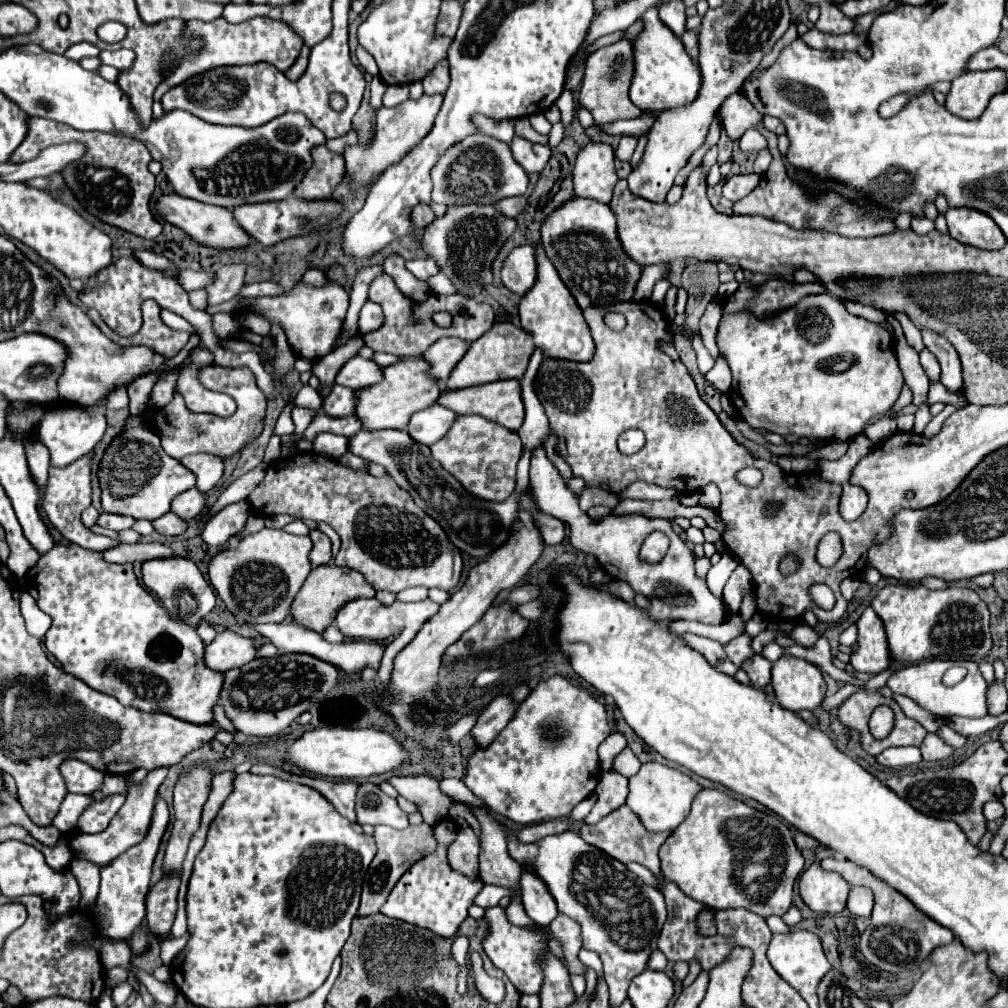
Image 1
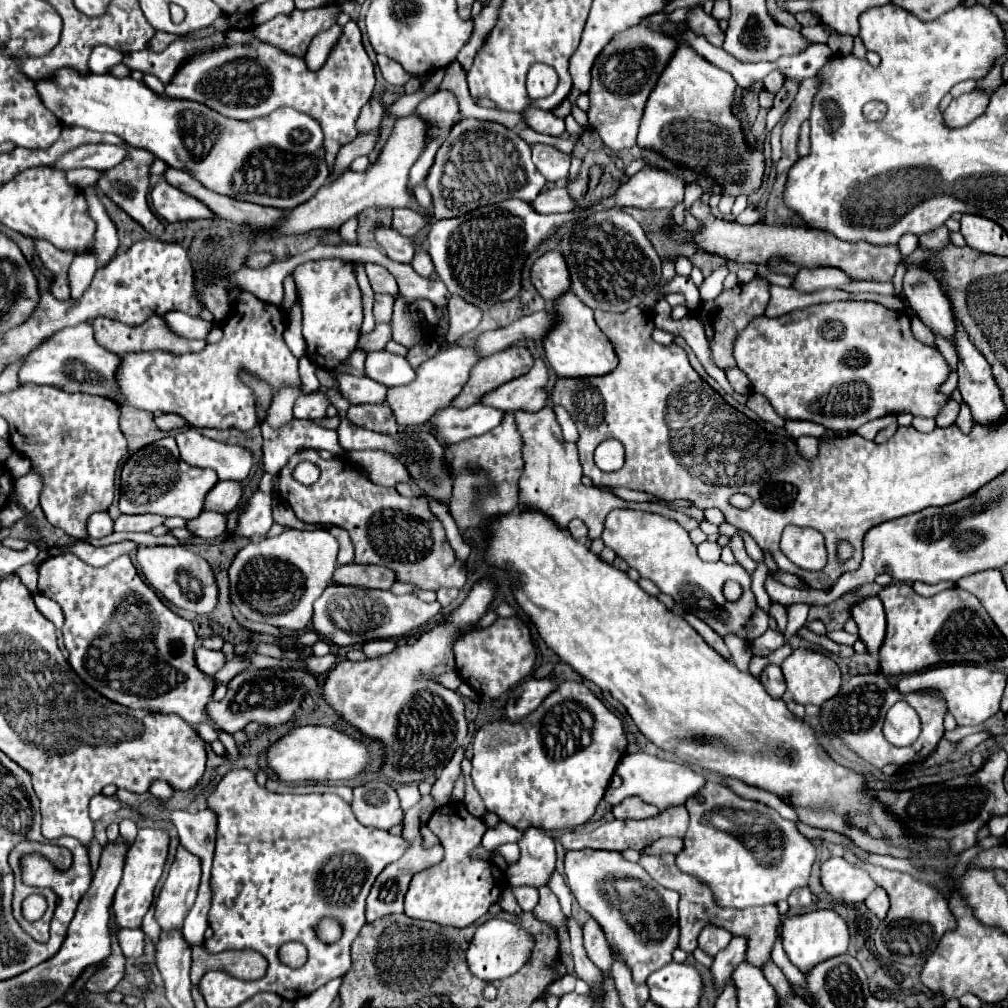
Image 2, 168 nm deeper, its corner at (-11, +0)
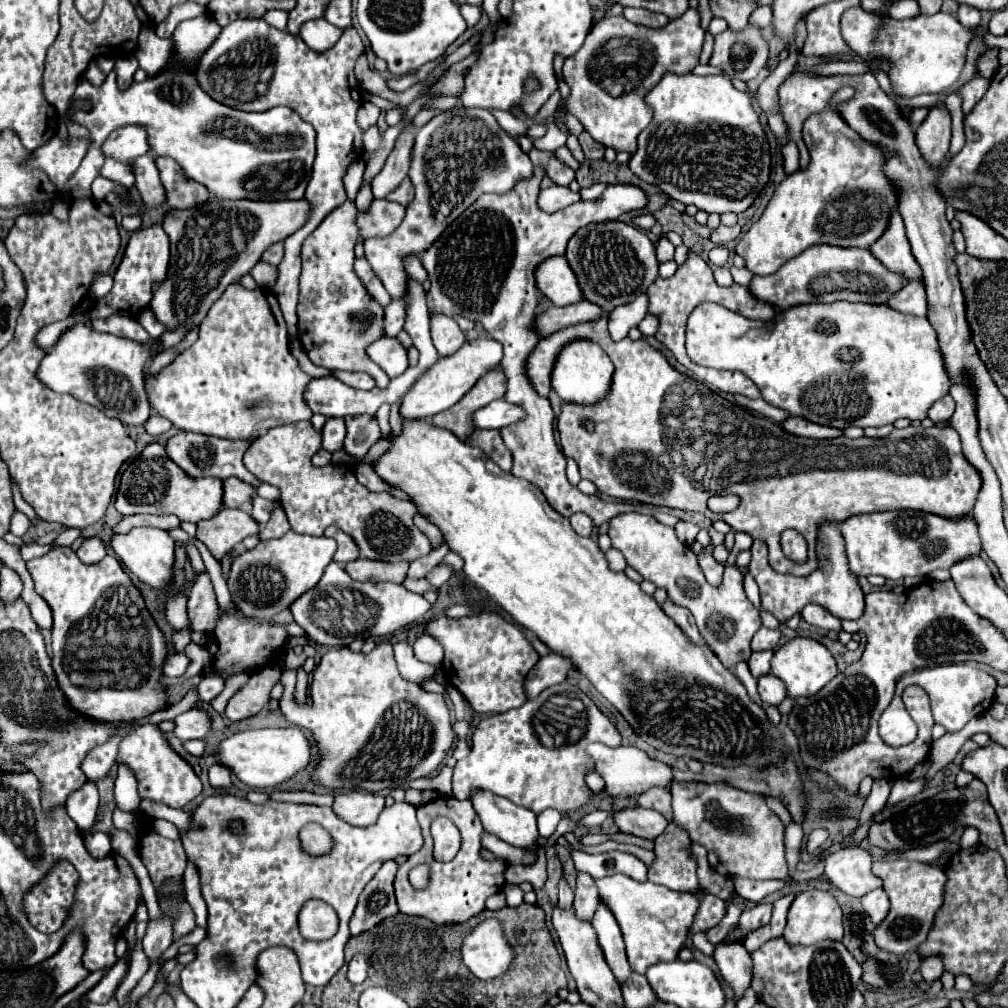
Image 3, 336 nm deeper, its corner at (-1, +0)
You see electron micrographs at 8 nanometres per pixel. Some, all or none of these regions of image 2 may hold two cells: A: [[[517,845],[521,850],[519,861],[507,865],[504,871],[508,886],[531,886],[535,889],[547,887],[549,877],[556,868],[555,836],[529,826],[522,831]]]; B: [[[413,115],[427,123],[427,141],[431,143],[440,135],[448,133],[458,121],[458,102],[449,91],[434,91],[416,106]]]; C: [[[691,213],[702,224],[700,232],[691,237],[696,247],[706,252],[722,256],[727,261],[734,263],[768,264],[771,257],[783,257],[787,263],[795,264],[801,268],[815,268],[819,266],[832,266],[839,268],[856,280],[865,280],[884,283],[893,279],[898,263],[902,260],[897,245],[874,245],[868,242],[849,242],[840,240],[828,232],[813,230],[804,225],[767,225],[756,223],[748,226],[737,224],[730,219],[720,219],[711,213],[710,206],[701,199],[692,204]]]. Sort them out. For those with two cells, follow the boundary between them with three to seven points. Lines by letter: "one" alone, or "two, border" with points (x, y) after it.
A: one
B: one
C: one

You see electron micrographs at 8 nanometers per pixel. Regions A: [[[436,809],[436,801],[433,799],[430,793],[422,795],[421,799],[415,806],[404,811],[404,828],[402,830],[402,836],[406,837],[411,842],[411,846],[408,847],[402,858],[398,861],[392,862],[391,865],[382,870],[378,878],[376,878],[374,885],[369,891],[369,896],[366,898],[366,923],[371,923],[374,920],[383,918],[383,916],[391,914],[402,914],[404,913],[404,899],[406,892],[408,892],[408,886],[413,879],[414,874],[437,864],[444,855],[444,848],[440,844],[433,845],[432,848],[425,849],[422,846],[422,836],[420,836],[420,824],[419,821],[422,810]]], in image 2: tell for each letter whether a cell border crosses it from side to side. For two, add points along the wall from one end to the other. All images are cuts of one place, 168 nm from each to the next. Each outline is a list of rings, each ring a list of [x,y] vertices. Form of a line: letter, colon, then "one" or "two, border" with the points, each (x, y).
A: one

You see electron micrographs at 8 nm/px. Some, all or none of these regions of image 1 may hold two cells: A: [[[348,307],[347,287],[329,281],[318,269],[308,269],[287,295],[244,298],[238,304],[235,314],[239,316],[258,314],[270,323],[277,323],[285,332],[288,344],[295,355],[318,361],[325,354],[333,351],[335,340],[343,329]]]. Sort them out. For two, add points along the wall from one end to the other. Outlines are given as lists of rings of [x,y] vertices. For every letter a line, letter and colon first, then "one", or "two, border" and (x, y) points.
A: two, border (298, 282), (304, 282), (313, 287), (320, 287), (329, 282)

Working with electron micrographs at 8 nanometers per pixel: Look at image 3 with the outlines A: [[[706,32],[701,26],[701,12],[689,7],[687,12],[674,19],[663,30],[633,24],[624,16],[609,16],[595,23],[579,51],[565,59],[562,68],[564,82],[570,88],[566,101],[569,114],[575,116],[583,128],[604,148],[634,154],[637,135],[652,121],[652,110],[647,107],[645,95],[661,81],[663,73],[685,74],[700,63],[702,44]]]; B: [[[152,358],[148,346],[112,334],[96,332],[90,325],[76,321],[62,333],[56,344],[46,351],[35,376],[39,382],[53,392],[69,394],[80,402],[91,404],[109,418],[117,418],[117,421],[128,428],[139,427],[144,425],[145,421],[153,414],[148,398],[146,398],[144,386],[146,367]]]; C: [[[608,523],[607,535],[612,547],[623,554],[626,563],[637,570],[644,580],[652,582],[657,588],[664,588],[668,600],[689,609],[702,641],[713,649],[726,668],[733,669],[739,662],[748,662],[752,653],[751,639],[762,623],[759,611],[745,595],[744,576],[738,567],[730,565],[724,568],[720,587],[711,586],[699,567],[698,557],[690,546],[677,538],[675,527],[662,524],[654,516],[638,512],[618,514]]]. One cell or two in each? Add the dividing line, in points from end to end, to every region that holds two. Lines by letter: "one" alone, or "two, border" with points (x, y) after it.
A: one
B: one
C: one

